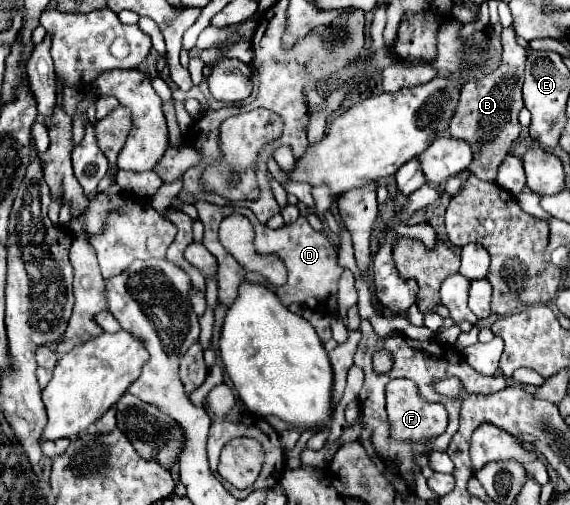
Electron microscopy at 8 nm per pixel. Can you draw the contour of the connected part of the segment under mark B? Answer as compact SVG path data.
M513 24L503 28L501 32L503 42L503 62L497 70L489 72L485 78L479 76L475 80L469 80L461 90L459 108L451 120L451 136L467 140L475 150L475 162L469 166L469 172L483 180L495 180L497 168L503 162L503 158L509 154L513 140L521 132L519 124L519 112L525 106L523 94L521 94L521 74L525 68L527 52L517 42L517 34Z

